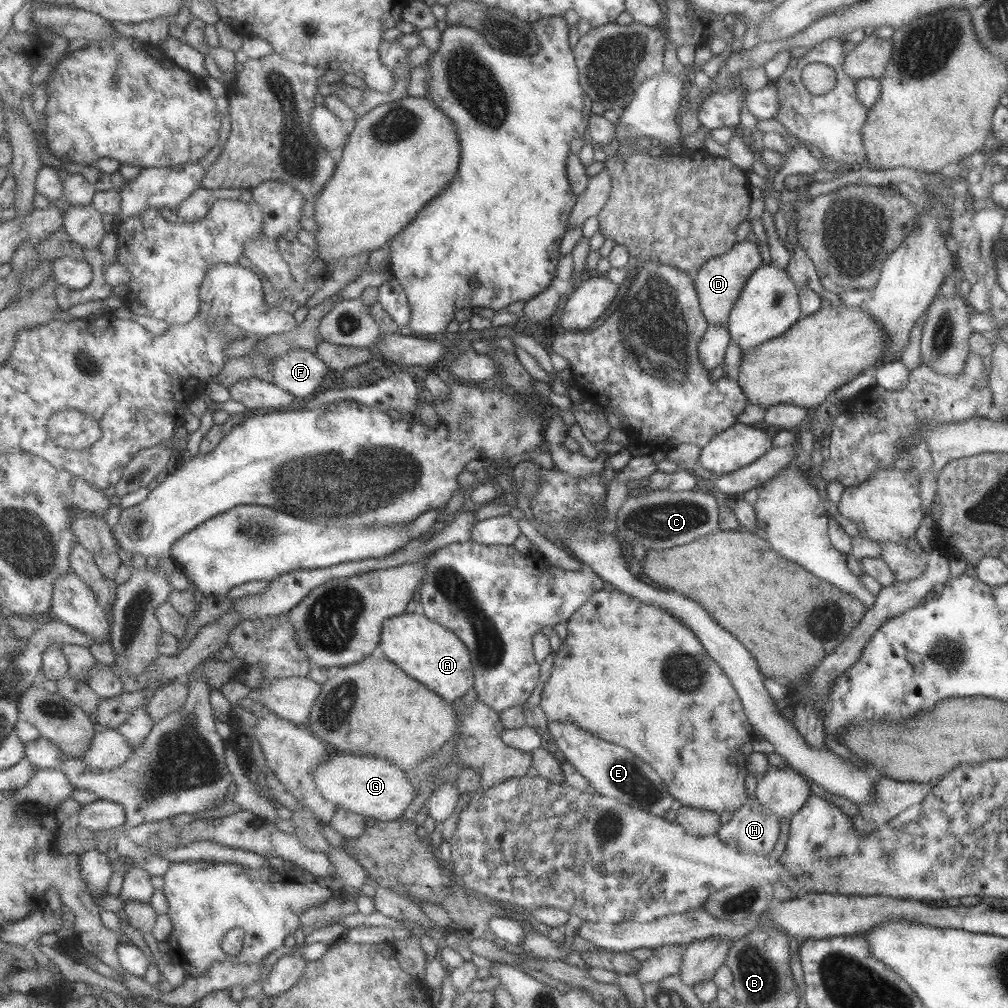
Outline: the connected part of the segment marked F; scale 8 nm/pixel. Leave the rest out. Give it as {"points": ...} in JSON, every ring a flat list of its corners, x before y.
{"points":[[291,349,284,357,275,359,271,375,277,386,293,393,299,400,308,400,331,370,316,352]]}

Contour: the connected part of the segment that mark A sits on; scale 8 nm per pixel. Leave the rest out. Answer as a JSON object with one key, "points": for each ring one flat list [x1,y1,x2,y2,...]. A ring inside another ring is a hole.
{"points":[[421,610,384,620,379,646,388,660,395,662,409,676,437,692,449,703,459,701,471,688,475,688,476,675,470,648,450,628,443,626,439,621,431,620]]}

